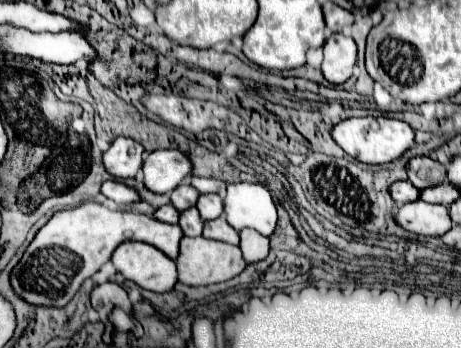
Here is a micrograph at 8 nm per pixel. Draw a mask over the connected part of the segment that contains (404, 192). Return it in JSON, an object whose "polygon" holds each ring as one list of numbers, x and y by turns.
{"polygon":[[408,180,396,182,394,186,390,186,390,192,392,192,392,198,396,198,396,202,400,206,408,204,408,202,416,202,420,198,420,190,416,190]]}

